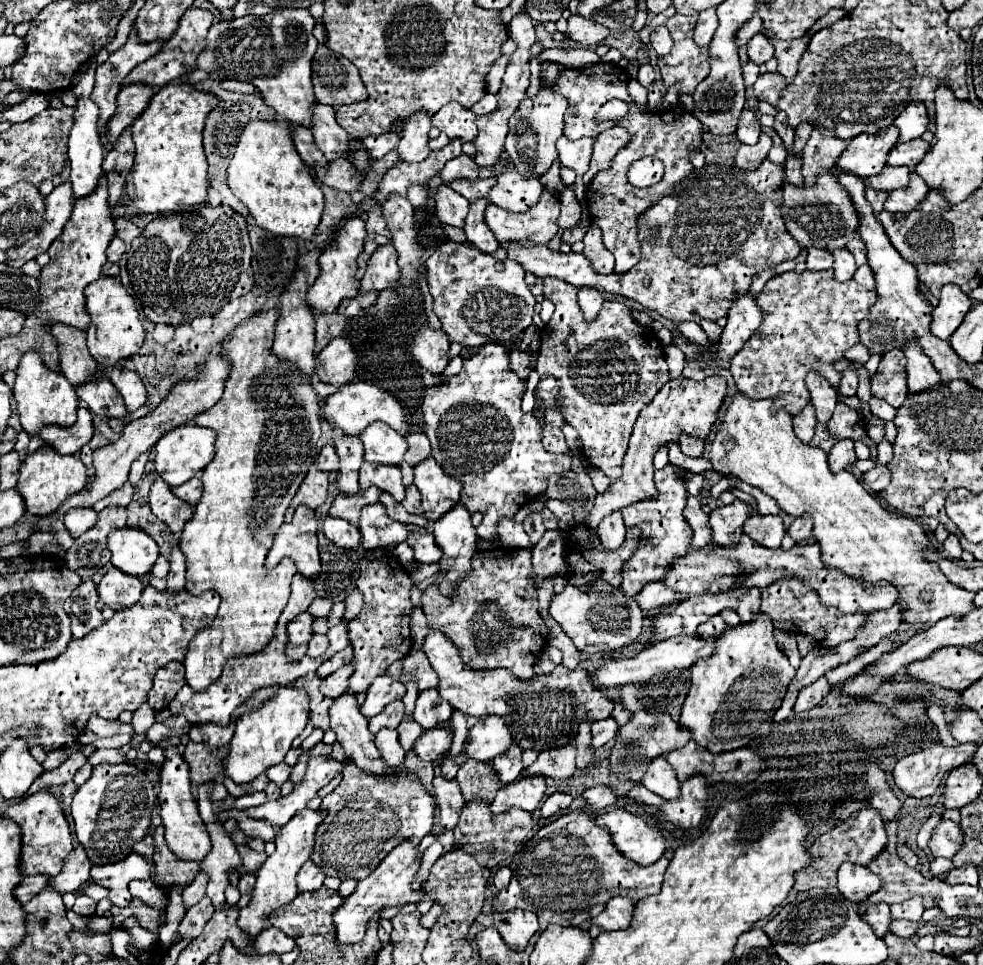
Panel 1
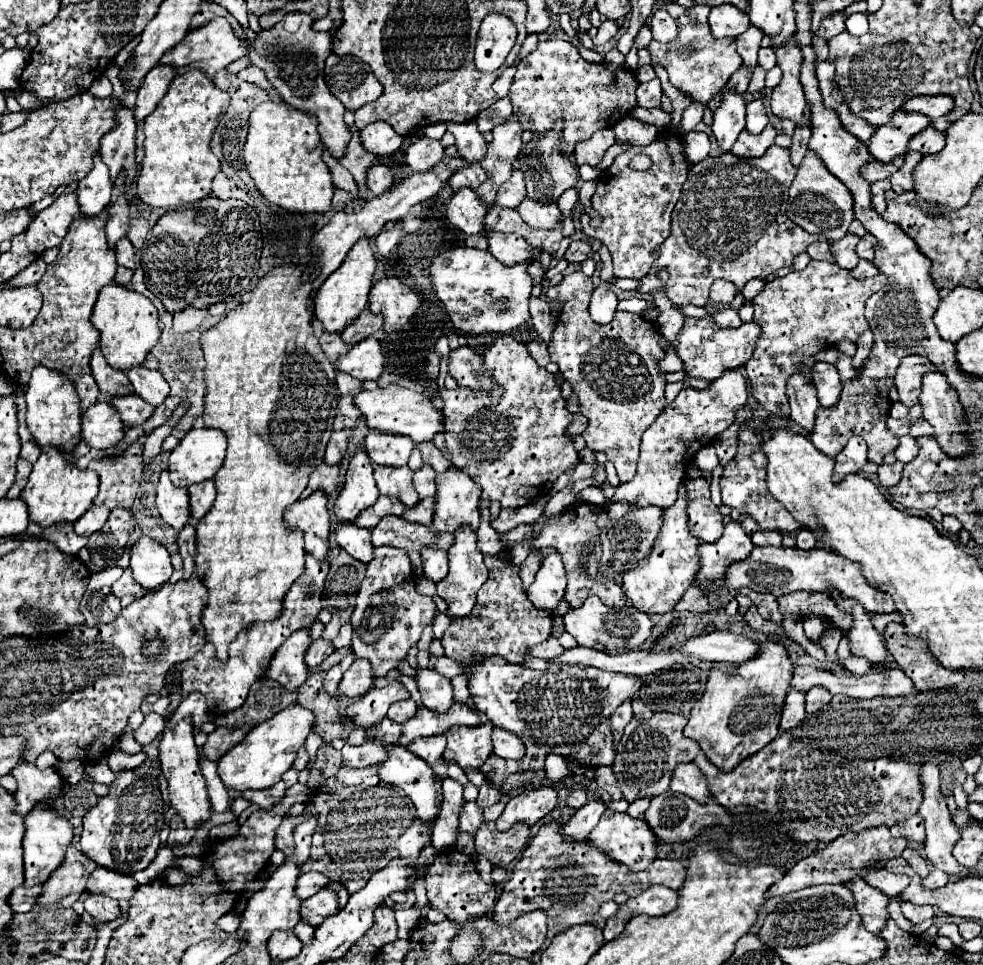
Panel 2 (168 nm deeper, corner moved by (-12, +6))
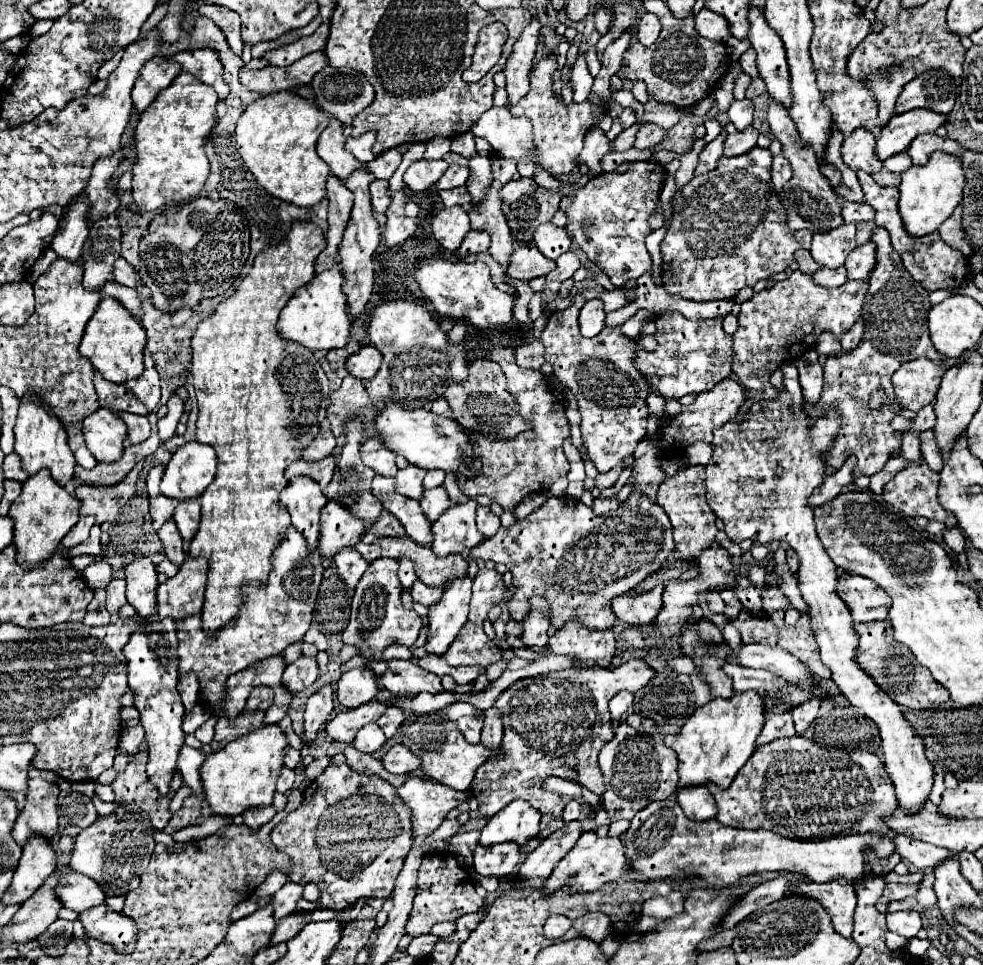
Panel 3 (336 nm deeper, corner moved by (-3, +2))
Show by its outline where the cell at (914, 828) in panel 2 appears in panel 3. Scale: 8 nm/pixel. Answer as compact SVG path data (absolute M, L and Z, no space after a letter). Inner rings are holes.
M895 835L895 845L897 845L897 853L913 863L915 867L919 869L927 869L927 871L933 871L939 863L943 863L945 859L949 859L953 853L943 849L943 847L933 847L929 843L921 843L921 841L915 841L911 837L905 837L905 835Z

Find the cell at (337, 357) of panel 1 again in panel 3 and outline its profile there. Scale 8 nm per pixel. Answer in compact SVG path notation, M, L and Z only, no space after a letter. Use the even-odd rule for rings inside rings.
M367 345L367 347L361 347L359 353L355 353L347 359L345 369L353 377L365 381L365 379L375 377L375 373L379 371L379 365L381 365L381 353L373 345Z

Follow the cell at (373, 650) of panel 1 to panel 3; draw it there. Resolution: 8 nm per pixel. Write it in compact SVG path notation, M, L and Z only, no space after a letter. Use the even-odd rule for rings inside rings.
M379 559L369 565L355 587L351 619L347 629L343 631L343 643L355 645L363 657L371 657L375 661L379 661L383 649L395 641L411 647L421 629L421 617L415 611L407 611L401 603L403 585L397 577L397 569L399 563L395 559Z

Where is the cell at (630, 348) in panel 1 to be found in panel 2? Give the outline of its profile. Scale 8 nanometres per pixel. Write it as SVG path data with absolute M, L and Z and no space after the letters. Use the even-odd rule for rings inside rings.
M582 271L566 275L558 285L546 289L548 299L562 301L562 311L558 315L548 351L552 361L560 367L562 377L572 385L574 393L578 395L580 413L588 419L588 427L582 433L588 449L602 451L614 463L620 481L630 481L636 473L640 437L666 407L666 397L664 397L666 373L658 367L662 357L666 357L666 351L658 343L662 337L658 327L652 321L644 319L642 315L618 311L608 325L594 323L588 313L590 293L592 293L592 279L586 277Z

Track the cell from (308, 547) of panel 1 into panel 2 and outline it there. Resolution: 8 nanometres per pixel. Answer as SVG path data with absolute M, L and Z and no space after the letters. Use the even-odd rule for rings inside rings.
M314 491L310 497L296 501L286 513L284 523L290 529L302 529L306 551L322 561L328 553L328 533L330 533L330 515L326 507L326 495Z

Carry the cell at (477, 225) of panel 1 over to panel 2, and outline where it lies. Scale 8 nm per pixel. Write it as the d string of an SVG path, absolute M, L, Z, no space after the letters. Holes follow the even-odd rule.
M488 233L488 251L504 265L514 265L520 261L532 261L532 247L522 241L520 235L504 235L504 233Z

